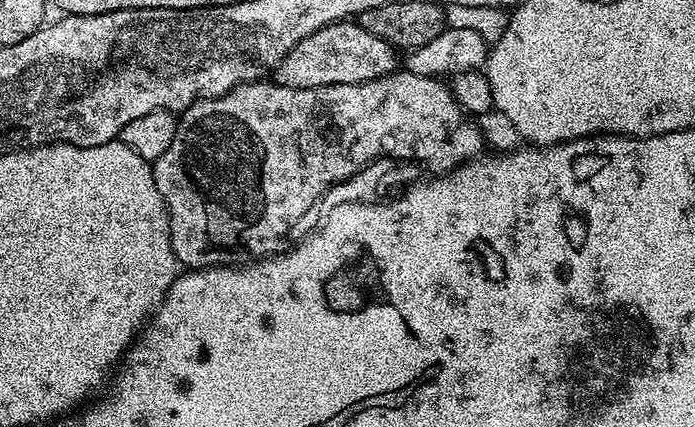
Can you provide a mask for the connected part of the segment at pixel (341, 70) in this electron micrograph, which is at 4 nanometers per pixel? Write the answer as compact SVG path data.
M351 19L340 20L337 24L322 26L322 30L314 30L314 34L302 38L302 42L298 42L298 46L294 46L294 50L290 50L290 54L286 54L286 58L282 58L282 62L274 70L274 80L275 83L291 88L361 84L362 82L370 82L374 78L392 75L398 68L396 56L398 56L397 49L382 38L370 34L370 30L363 28L360 23L353 22Z

